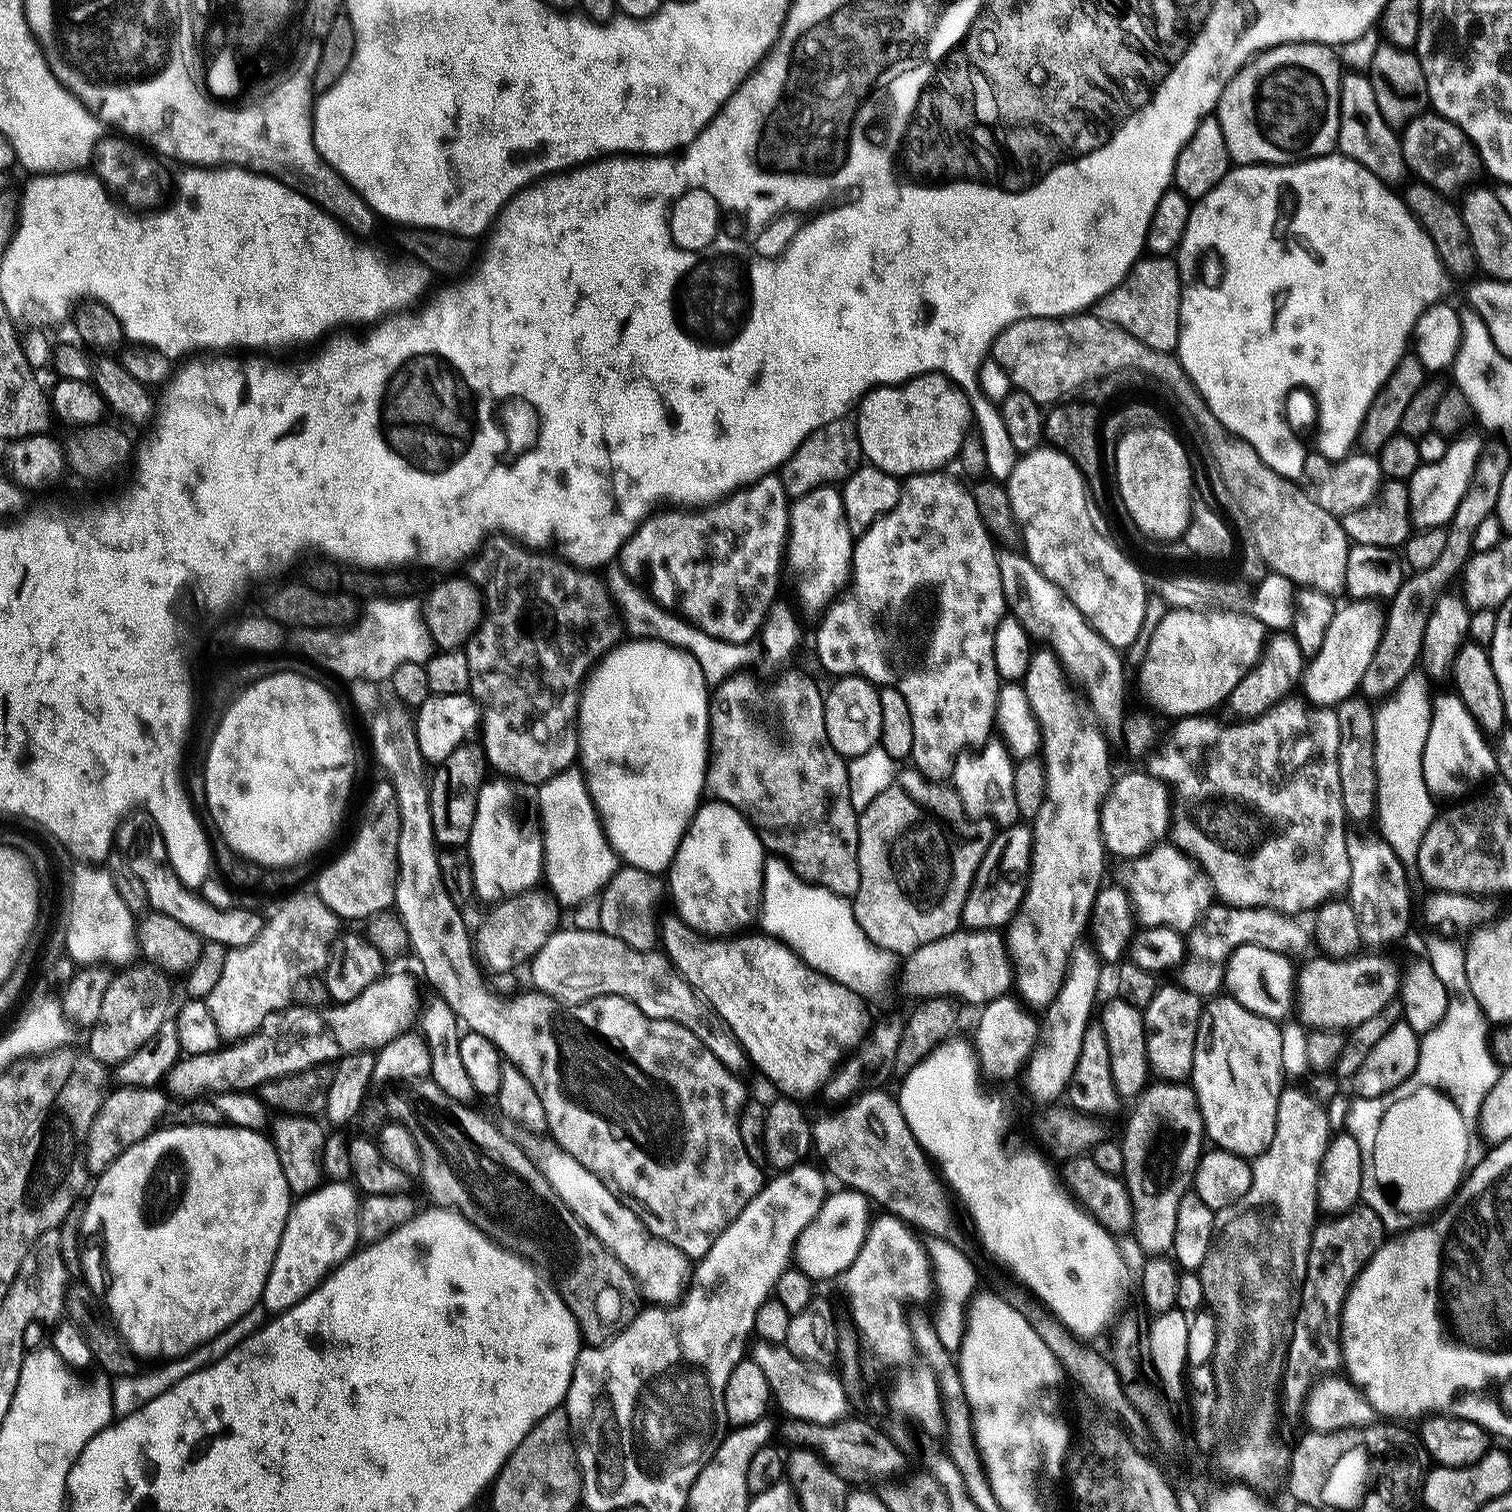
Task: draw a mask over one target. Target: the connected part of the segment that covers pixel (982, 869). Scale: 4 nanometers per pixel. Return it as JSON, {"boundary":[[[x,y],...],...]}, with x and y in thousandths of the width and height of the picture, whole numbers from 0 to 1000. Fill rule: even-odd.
{"boundary":[[[673,544],[659,550],[643,584],[643,589],[636,603],[636,611],[640,615],[661,615],[675,603],[680,579],[683,573],[683,548]]]}

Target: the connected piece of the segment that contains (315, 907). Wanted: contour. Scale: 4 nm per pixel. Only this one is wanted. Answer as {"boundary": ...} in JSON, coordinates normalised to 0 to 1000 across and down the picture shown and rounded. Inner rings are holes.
{"boundary":[[[196,593],[183,602],[183,606],[178,611],[177,609],[174,612],[173,618],[167,624],[161,627],[153,628],[149,634],[149,639],[147,639],[147,647],[144,647],[144,652],[142,652],[136,660],[146,686],[163,687],[179,673],[177,672],[179,669],[183,671],[191,666],[194,663],[193,655],[196,650],[201,646],[211,644],[217,637],[217,628],[224,616],[222,611],[223,606],[220,605],[220,603],[212,596],[211,593]]]}

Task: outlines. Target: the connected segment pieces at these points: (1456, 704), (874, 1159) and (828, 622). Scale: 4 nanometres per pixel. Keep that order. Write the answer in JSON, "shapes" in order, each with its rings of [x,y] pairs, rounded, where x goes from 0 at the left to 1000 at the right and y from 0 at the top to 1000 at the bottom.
{"shapes":[[[[965,460],[946,461],[947,477],[946,485],[943,488],[940,507],[942,507],[942,517],[948,527],[964,526],[968,527],[973,524],[976,518],[981,513],[990,510],[989,497],[984,495],[982,485],[976,479],[976,476],[970,470],[970,467]]],[[[585,721],[574,722],[569,722],[565,726],[554,732],[556,733],[554,735],[548,735],[546,738],[542,738],[540,741],[539,739],[536,741],[539,764],[541,763],[545,767],[544,772],[547,773],[549,778],[550,774],[550,780],[556,780],[558,782],[556,784],[559,786],[569,788],[574,792],[579,798],[580,796],[587,804],[593,804],[609,815],[614,815],[614,818],[624,818],[624,814],[630,810],[630,806],[627,803],[627,796],[624,794],[625,786],[623,785],[623,780],[620,773],[615,769],[611,760],[604,753],[595,733],[595,727],[592,724],[587,725]]],[[[624,311],[607,312],[597,318],[593,334],[585,341],[581,341],[565,358],[563,363],[562,386],[552,395],[554,397],[546,403],[545,408],[542,410],[542,416],[540,418],[540,434],[546,444],[551,444],[551,448],[562,446],[564,444],[563,434],[566,434],[565,444],[572,450],[594,451],[597,462],[599,462],[599,467],[602,467],[602,475],[604,477],[604,496],[602,501],[603,505],[606,505],[604,505],[605,510],[622,517],[629,514],[633,500],[644,493],[651,491],[657,486],[659,465],[663,452],[657,438],[657,419],[660,417],[660,411],[665,407],[664,383],[661,382],[663,370],[661,367],[659,368],[659,360],[648,344],[642,325],[640,322],[637,323],[631,315],[626,315],[626,313]]]]}

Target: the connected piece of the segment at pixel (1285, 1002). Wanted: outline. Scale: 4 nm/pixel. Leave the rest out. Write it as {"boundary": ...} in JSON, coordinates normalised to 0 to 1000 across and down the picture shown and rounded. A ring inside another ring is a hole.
{"boundary":[[[822,624],[815,629],[815,633],[812,635],[812,638],[810,640],[810,649],[809,653],[811,654],[812,658],[814,659],[824,668],[828,669],[831,672],[834,672],[835,675],[841,675],[847,676],[847,674],[851,671],[852,669],[855,669],[856,662],[858,659],[858,646],[856,642],[855,636],[850,632],[848,630],[843,628],[837,628],[835,626],[827,626]]]}

